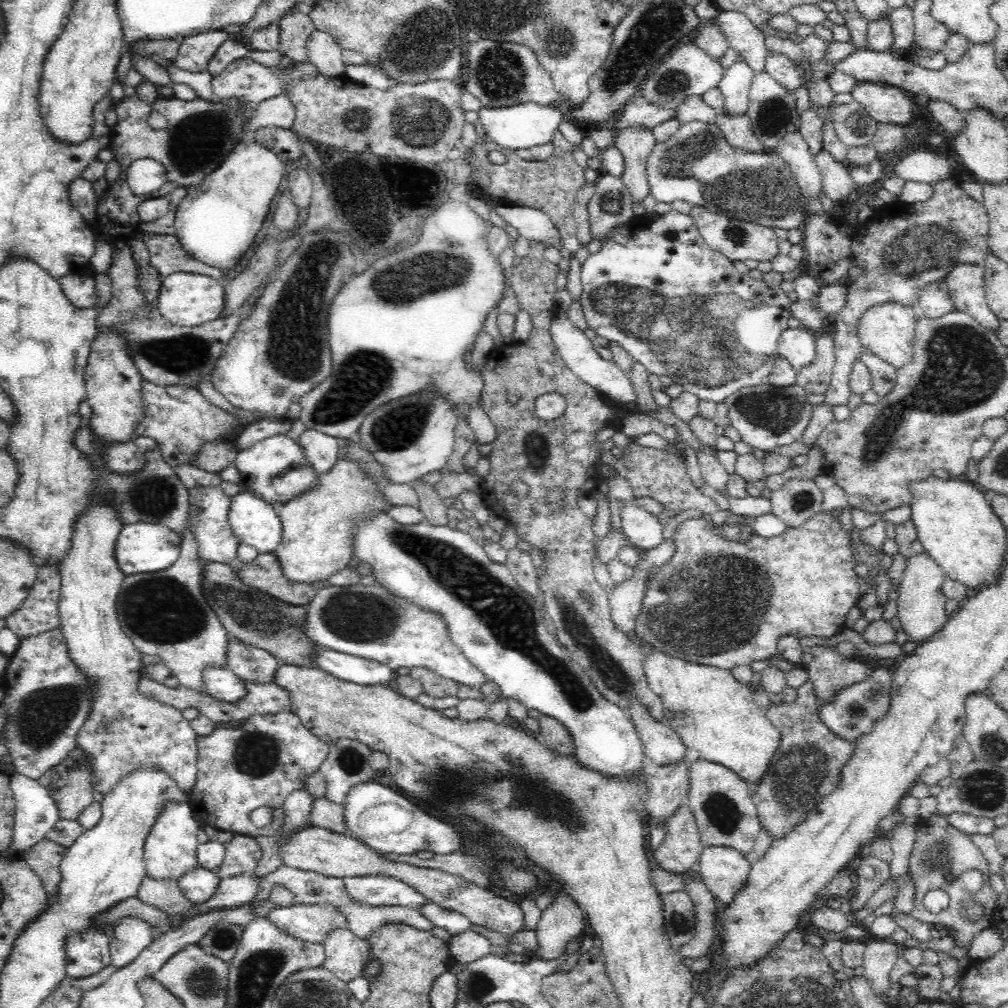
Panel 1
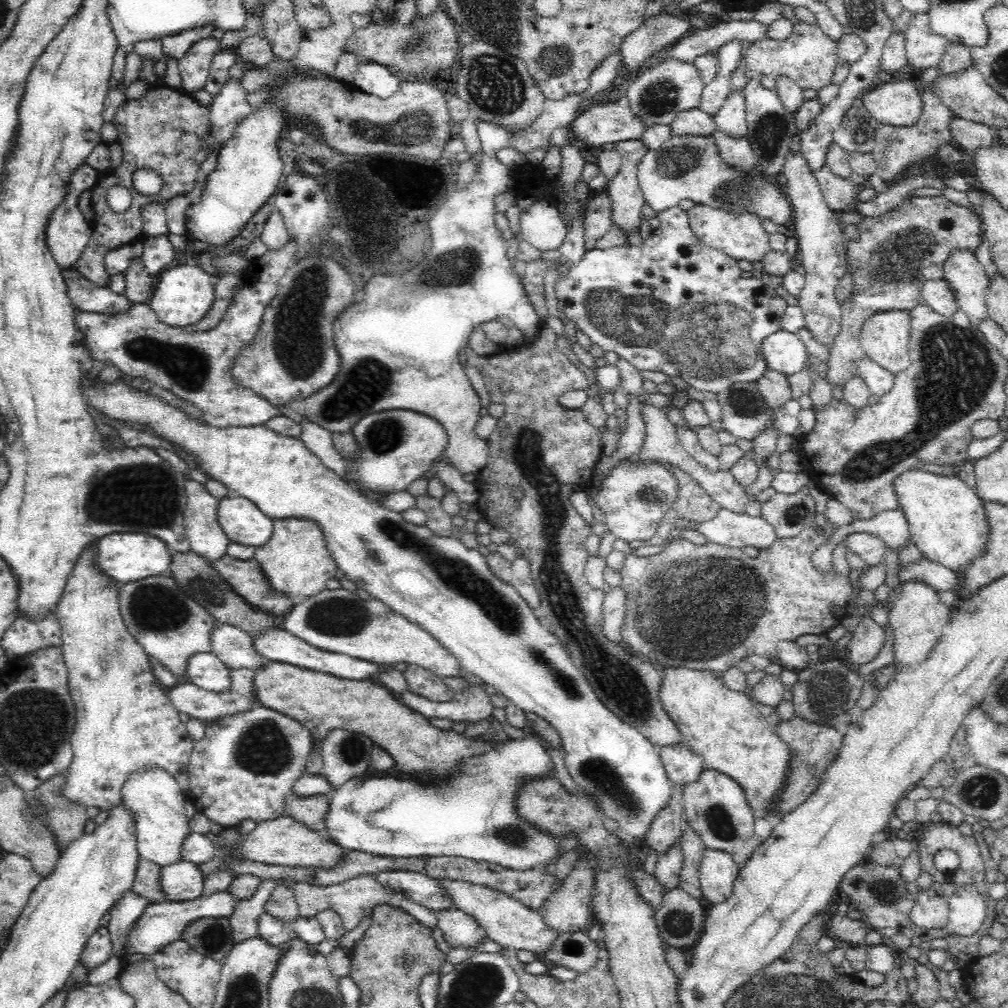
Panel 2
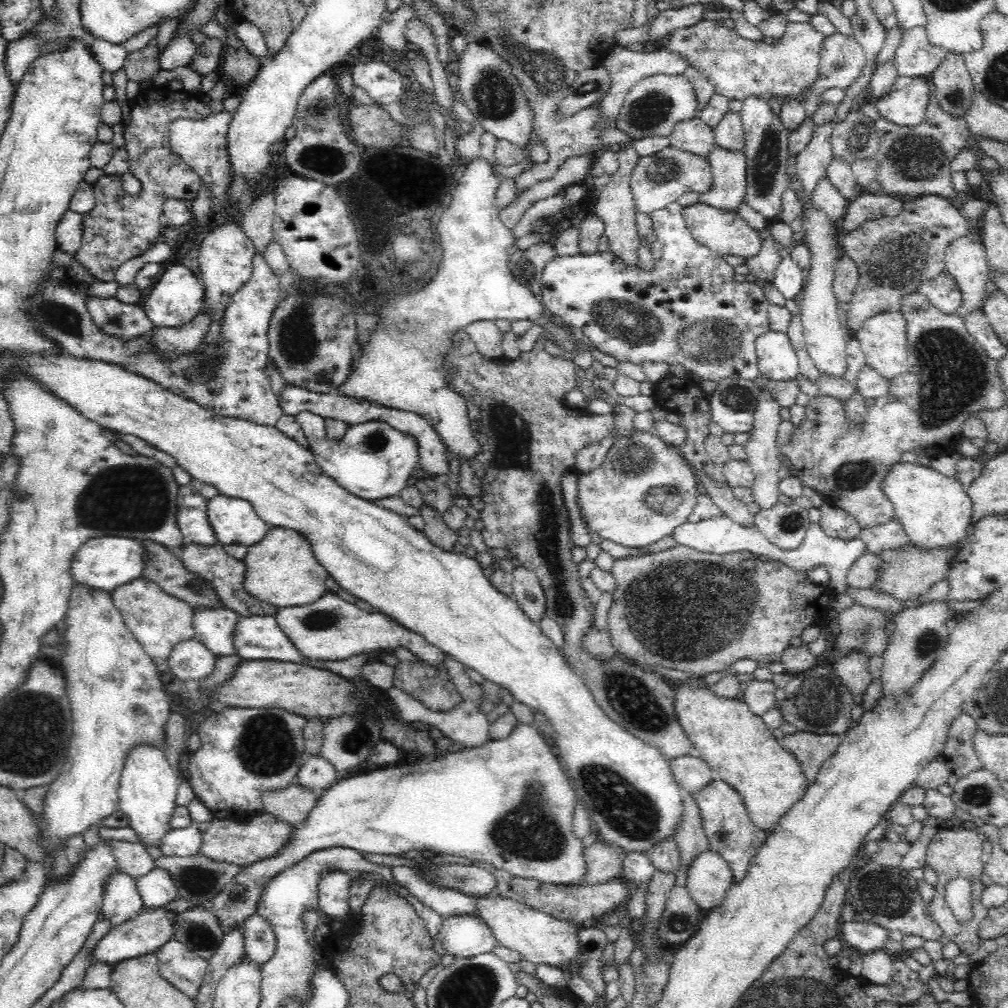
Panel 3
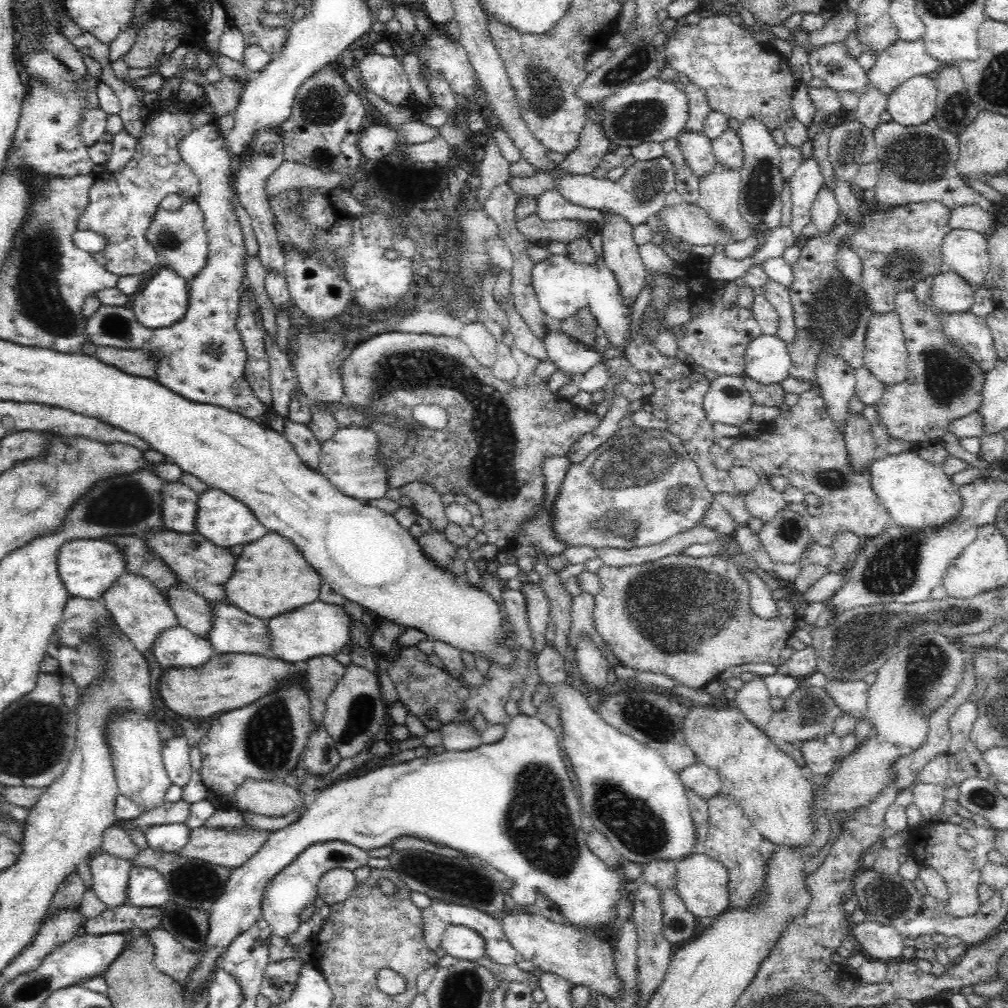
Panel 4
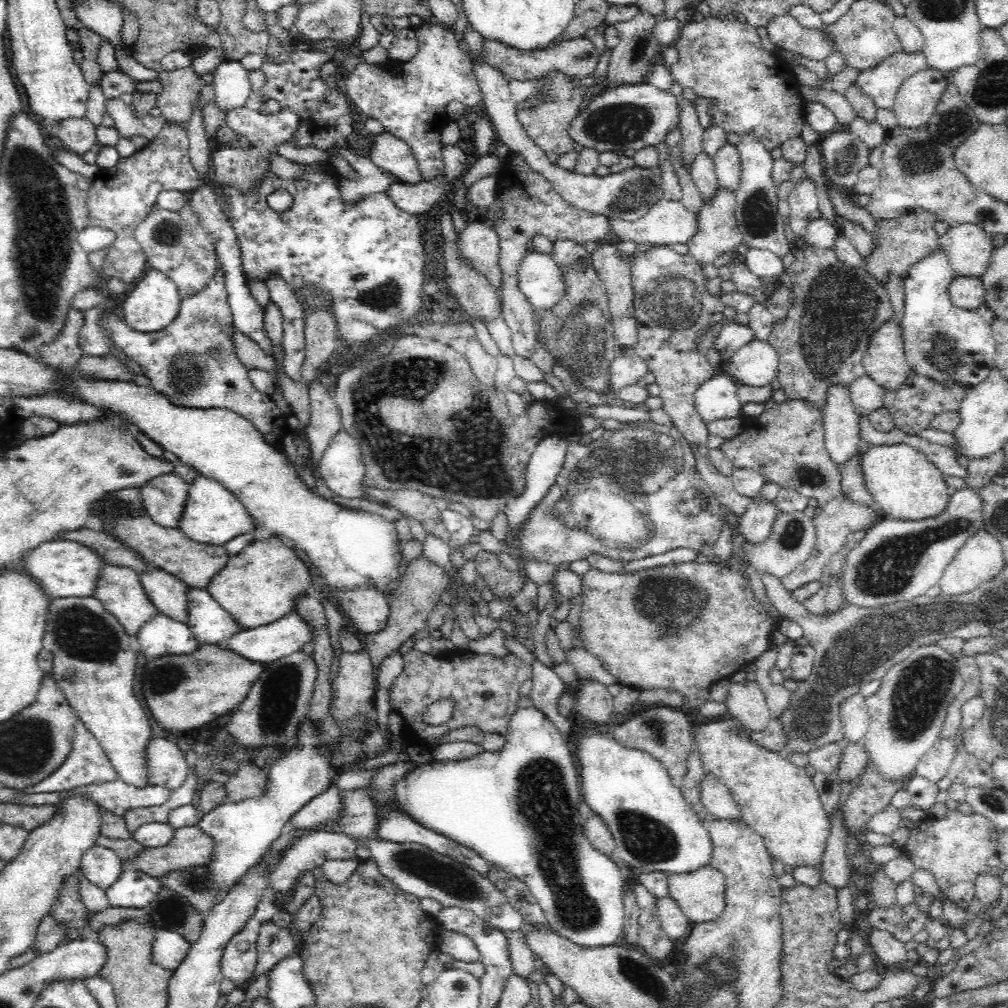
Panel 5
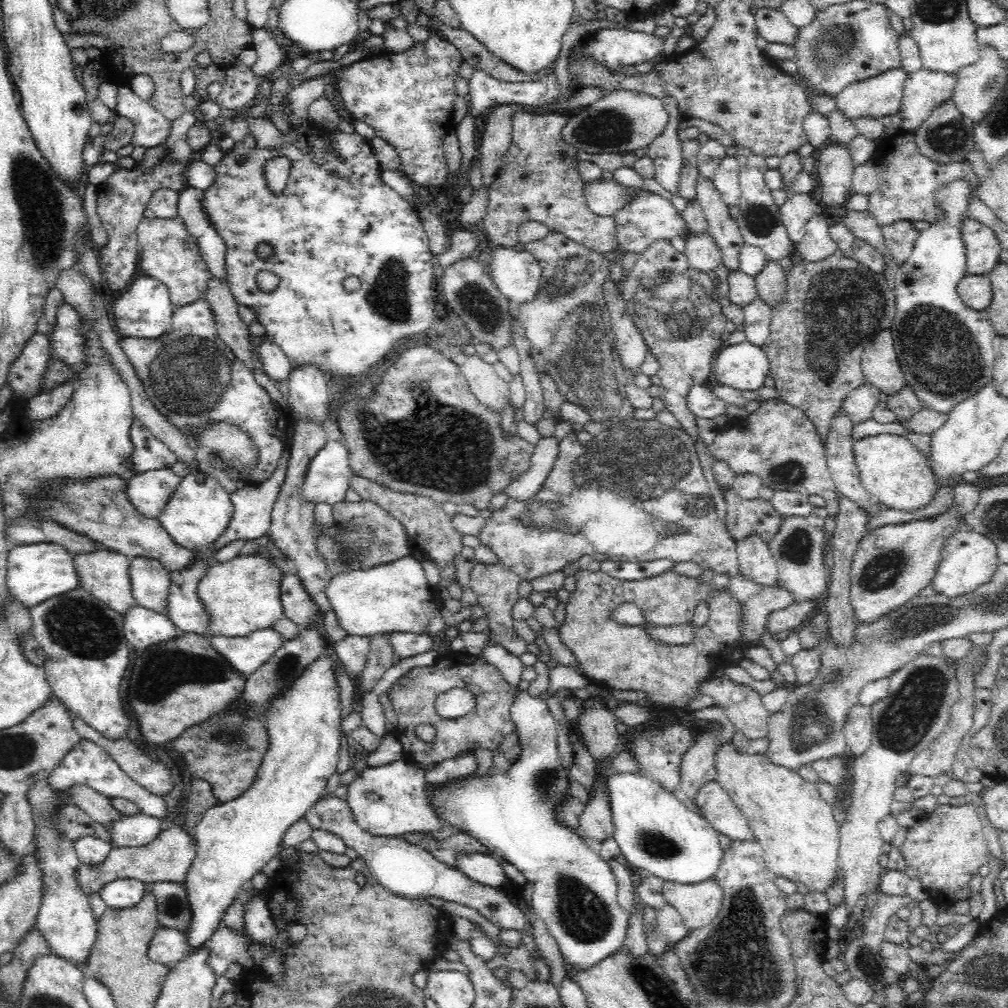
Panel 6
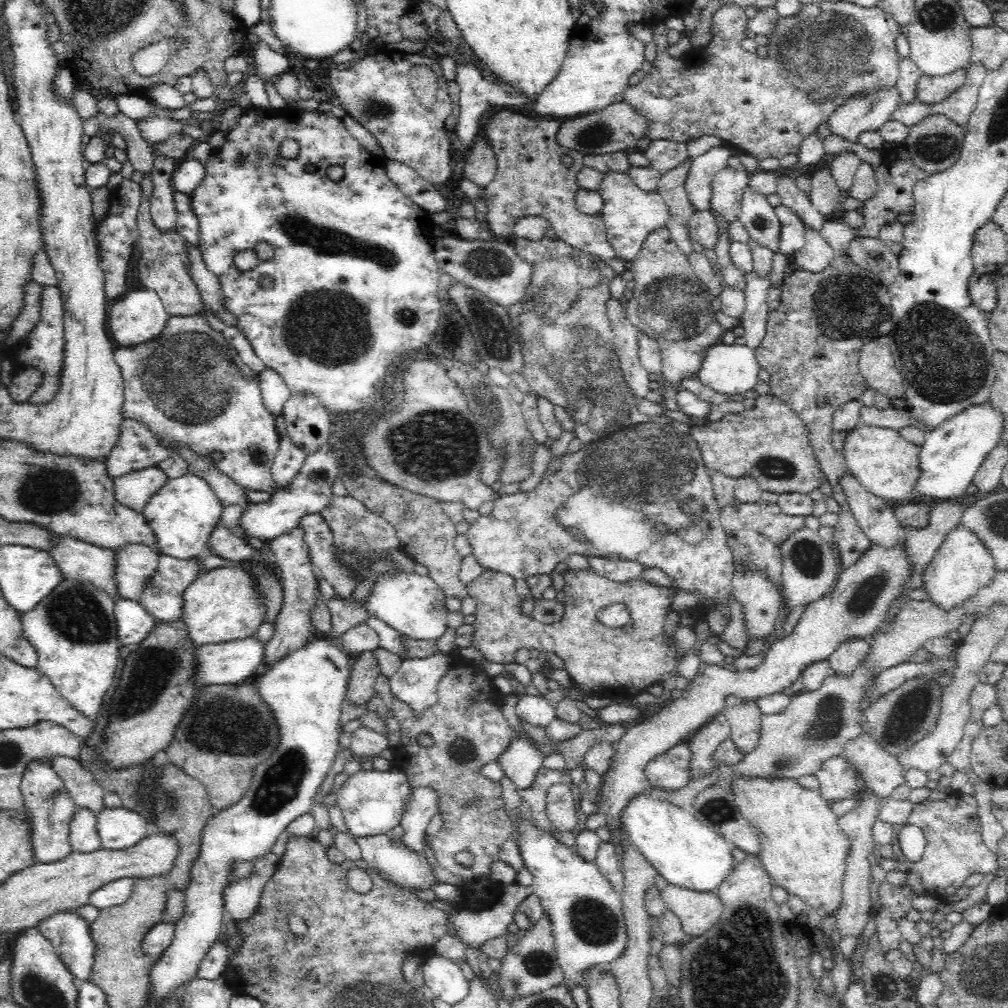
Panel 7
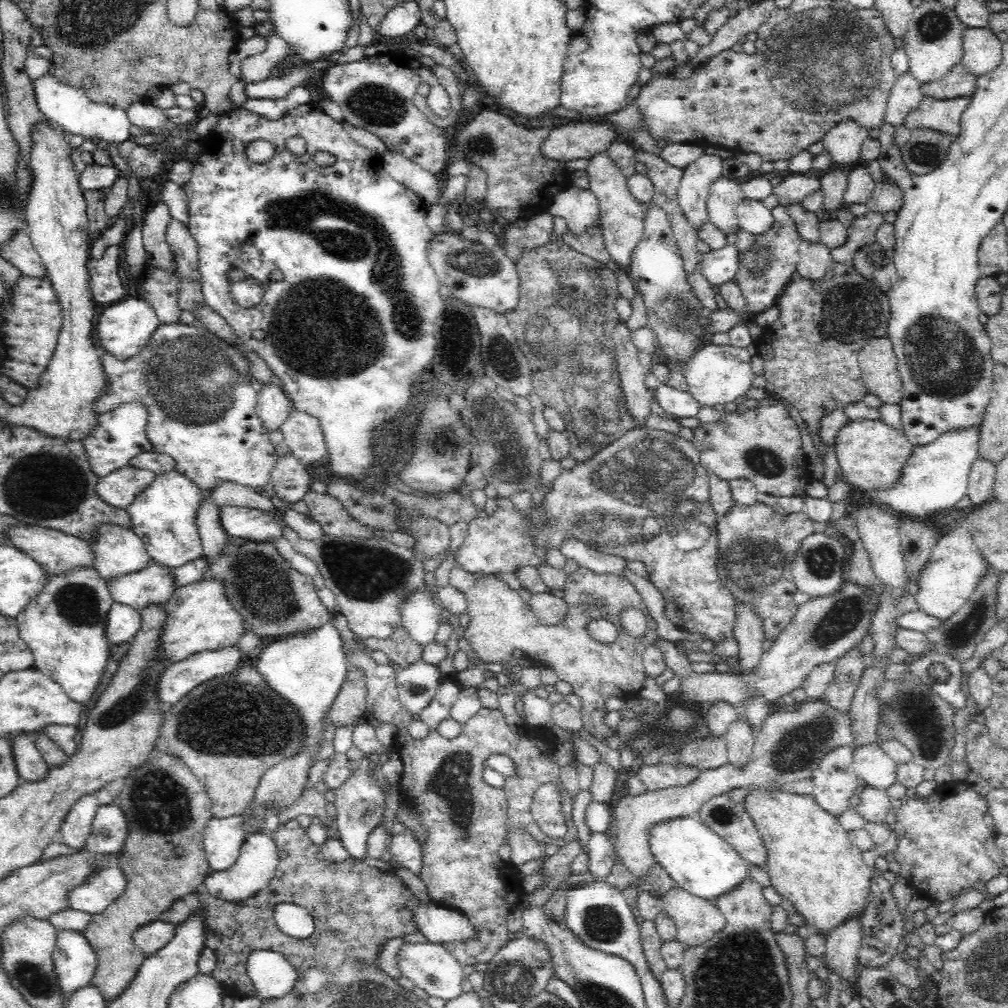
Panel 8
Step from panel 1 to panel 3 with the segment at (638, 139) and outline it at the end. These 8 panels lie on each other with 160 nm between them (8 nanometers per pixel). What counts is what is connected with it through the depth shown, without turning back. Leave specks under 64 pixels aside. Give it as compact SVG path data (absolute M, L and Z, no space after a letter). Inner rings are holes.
M632 144L624 147L619 152L618 170L611 175L610 181L600 189L600 196L595 204L594 215L604 223L603 235L610 242L609 252L611 252L620 262L628 268L639 268L638 266L638 248L640 248L640 239L636 228L636 206L633 206L632 193L629 187L629 180L633 168L640 160L639 154Z

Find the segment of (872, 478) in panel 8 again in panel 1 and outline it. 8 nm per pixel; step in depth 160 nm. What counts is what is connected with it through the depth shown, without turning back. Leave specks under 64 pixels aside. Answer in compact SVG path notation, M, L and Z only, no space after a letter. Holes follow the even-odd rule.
M932 476L924 480L907 482L905 488L911 496L909 500L911 521L915 526L918 541L945 574L964 583L970 590L993 583L1004 568L1001 562L1004 561L1006 550L1006 534L1005 528L986 501L984 494L963 477L942 480Z

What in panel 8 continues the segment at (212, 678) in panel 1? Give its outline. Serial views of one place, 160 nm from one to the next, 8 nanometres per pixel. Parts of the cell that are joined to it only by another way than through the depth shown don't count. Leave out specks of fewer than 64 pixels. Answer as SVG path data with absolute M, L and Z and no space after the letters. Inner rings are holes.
M114 603L106 615L105 639L111 644L130 642L140 628L139 611L126 604Z

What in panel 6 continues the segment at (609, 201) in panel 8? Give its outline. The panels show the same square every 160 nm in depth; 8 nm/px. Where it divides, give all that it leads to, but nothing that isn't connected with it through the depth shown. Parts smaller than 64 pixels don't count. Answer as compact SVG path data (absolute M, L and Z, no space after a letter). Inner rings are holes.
M632 187L629 199L620 210L614 212L613 220L620 253L638 254L644 252L645 248L652 244L652 241L670 240L676 235L684 236L684 232L686 232L683 214L680 214L668 199L639 187Z

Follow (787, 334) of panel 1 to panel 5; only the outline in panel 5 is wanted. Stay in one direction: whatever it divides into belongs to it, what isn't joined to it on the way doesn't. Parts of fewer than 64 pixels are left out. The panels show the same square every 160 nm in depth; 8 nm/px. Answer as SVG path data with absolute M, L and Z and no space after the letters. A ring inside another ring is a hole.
M752 339L744 346L737 348L727 360L723 360L720 372L725 373L738 386L754 386L756 388L770 385L777 378L777 354L767 341Z

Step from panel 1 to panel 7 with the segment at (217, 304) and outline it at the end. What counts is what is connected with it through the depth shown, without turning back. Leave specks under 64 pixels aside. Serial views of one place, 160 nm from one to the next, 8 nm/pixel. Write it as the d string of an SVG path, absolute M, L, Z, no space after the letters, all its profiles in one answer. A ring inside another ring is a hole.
M139 287L136 290L126 292L112 305L107 317L108 330L110 330L112 340L118 346L132 348L136 344L142 344L158 336L169 318L170 316L164 310L161 298L156 296L155 292Z

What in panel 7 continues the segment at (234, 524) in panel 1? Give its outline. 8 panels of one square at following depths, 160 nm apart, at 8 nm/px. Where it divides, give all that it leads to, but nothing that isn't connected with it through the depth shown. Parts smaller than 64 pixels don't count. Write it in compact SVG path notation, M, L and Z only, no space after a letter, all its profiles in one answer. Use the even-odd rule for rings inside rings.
M195 474L168 479L168 482L149 496L141 508L142 518L156 539L157 554L178 560L190 560L206 552L212 527L221 520L223 506L210 486Z

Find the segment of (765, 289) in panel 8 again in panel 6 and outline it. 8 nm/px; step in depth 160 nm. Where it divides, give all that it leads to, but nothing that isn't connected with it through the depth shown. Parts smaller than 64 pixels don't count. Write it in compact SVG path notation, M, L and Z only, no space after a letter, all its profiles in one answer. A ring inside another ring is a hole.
M809 193L788 195L783 206L779 207L783 225L786 227L790 242L794 246L804 238L805 224L818 214L817 205ZM757 294L750 304L741 309L746 341L761 347L769 337L772 306Z

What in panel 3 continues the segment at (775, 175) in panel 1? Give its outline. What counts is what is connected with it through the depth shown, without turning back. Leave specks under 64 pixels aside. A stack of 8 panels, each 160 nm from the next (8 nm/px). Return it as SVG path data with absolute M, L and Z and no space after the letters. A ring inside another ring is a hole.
M672 146L660 150L652 156L641 157L633 168L629 180L633 206L636 213L651 215L655 211L666 208L667 204L677 201L687 190L704 192L712 182L712 171L706 158L698 158L689 152L678 150Z

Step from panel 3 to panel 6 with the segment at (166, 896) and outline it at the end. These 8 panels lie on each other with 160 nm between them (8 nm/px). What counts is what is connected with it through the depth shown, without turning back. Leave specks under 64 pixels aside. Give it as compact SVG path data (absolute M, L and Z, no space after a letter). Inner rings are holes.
M124 878L104 885L99 894L108 909L132 908L142 900L148 887L148 884Z

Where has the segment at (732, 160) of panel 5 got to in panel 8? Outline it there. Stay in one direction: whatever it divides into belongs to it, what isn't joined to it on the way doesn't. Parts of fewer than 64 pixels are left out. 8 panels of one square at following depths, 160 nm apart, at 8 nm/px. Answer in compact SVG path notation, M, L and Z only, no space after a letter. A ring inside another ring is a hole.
M722 175L709 190L707 212L710 223L726 235L737 232L739 221L735 210L744 200L738 180Z

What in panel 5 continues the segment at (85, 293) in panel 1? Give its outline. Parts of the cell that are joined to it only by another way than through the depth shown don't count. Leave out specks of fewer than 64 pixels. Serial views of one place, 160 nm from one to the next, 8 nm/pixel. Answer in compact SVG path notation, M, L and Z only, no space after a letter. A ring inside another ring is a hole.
M219 266L206 288L181 300L176 318L162 330L148 334L131 330L108 307L97 308L96 305L81 314L83 323L77 332L77 348L82 356L102 357L107 354L107 342L114 341L114 345L133 360L150 388L161 394L168 405L198 411L231 411L252 423L270 449L282 449L282 440L291 434L287 427L288 416L281 412L271 395L254 387L249 370L237 357L229 335L234 330L231 308Z

